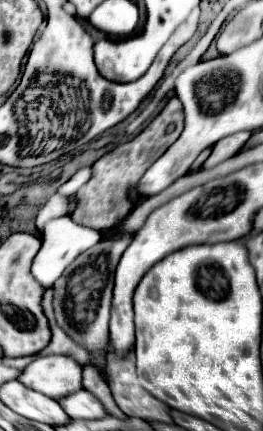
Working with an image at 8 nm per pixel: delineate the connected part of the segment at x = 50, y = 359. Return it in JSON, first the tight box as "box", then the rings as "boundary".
{"box":[18,355,82,399],"boundary":[[[68,355],[38,357],[18,379],[48,397],[62,399],[82,389],[82,365]]]}

